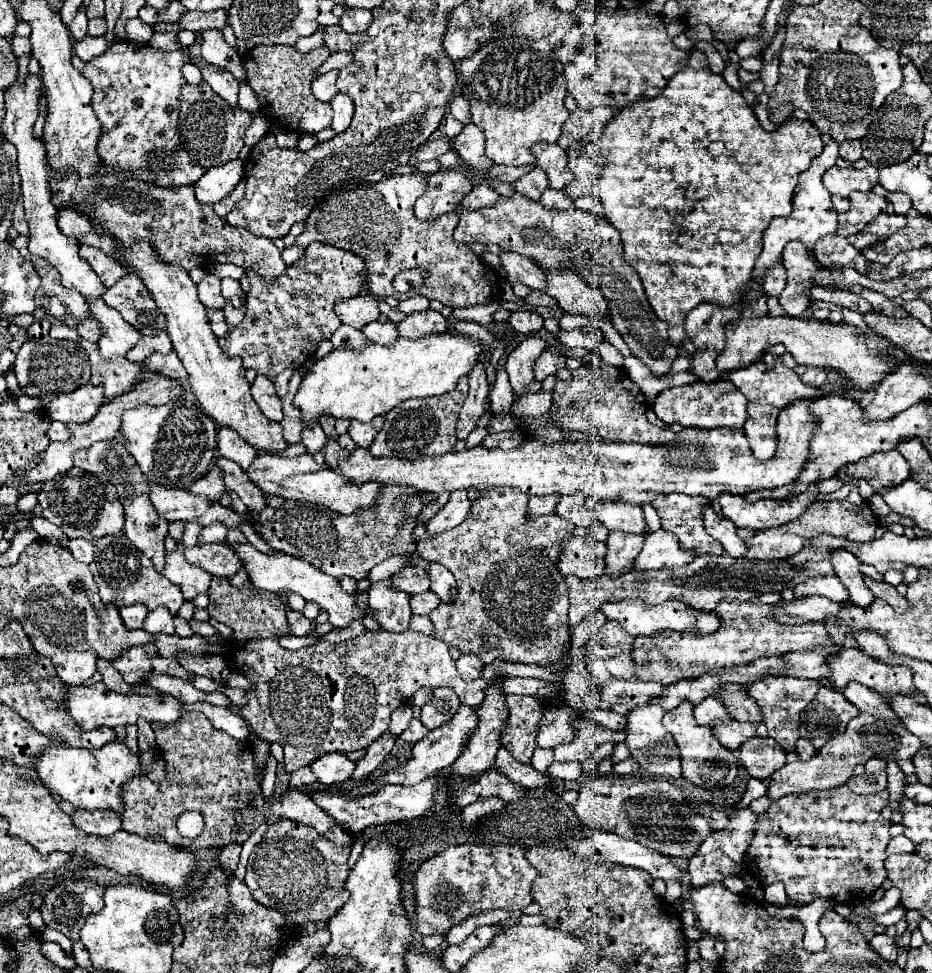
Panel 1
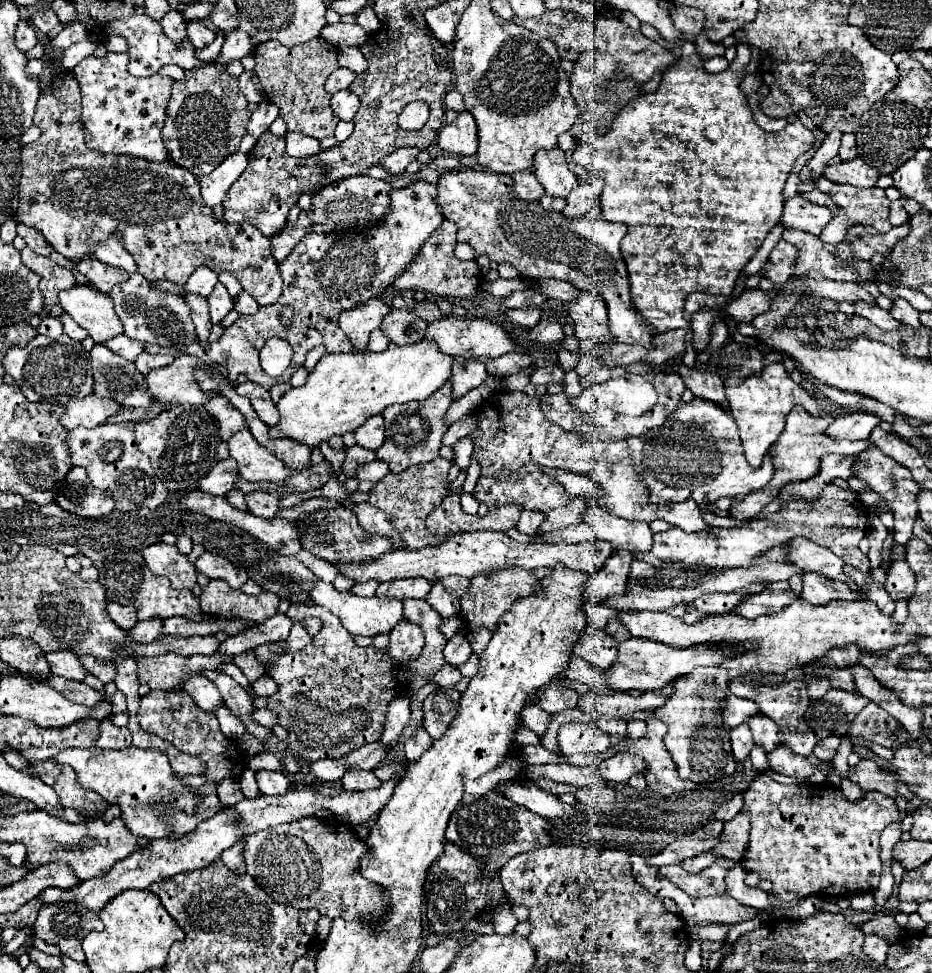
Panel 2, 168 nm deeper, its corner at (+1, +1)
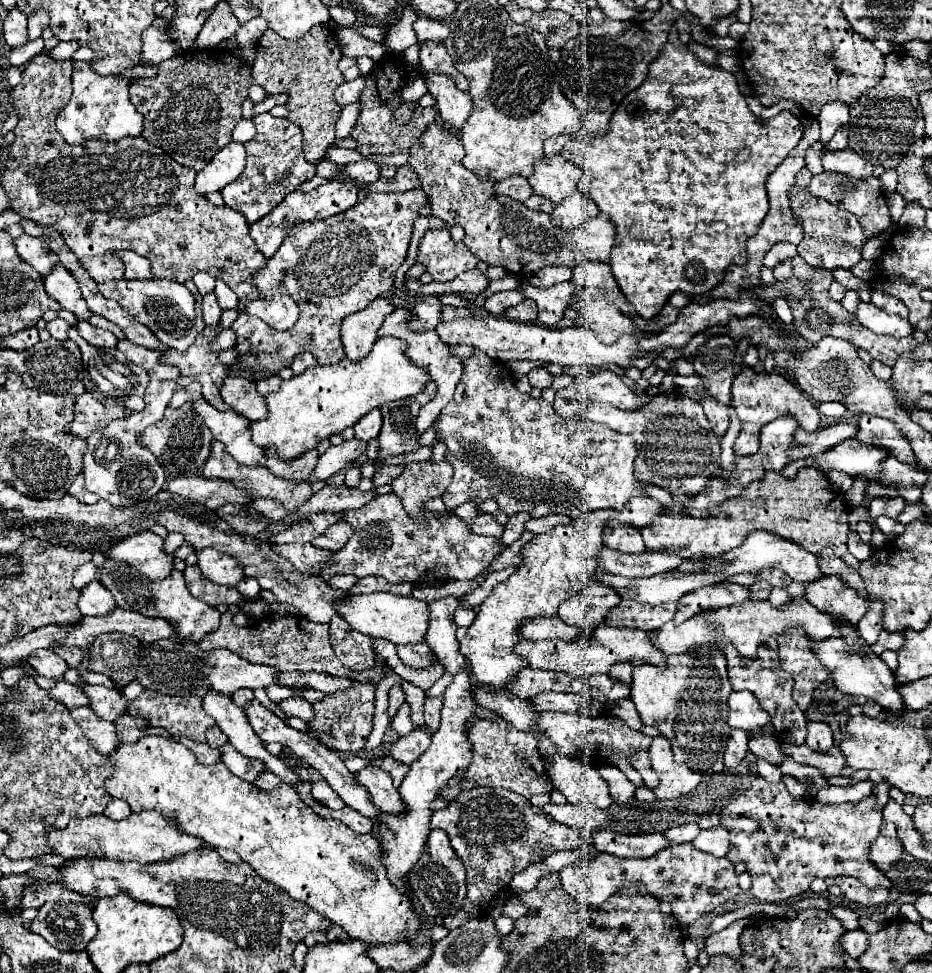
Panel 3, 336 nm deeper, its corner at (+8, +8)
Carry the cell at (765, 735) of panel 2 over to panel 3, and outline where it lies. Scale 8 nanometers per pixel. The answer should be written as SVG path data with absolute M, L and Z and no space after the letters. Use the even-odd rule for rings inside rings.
M763 730L755 736L751 736L749 740L749 750L759 756L759 758L765 758L767 762L771 764L781 764L781 758L783 758L783 752L781 752L781 742L775 738L775 734Z

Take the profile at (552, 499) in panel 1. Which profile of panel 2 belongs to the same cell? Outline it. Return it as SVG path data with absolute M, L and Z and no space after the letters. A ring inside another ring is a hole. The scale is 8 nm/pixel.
M522 511L520 521L516 523L516 529L520 533L524 533L524 535L536 535L542 521L544 521L544 513L528 513L528 511Z

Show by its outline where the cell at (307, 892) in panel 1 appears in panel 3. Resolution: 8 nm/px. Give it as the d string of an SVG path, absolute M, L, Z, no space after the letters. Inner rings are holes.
M143 736L139 742L133 742L133 744L121 744L117 746L117 750L113 754L107 756L111 766L115 768L113 776L109 776L105 780L105 790L113 796L113 798L121 798L125 800L129 806L131 806L131 812L143 812L143 810L157 810L161 814L165 814L167 818L175 820L177 822L177 828L179 830L185 830L187 834L193 834L201 840L205 840L209 846L213 848L229 848L233 852L237 852L241 856L243 862L247 862L261 878L267 878L269 882L273 882L275 886L279 886L281 890L285 890L293 900L301 900L305 904L309 904L311 908L315 908L319 914L323 914L325 918L329 918L333 924L339 924L351 938L361 938L365 944L387 944L387 942L399 942L403 938L411 938L417 928L419 928L419 918L417 918L417 912L413 910L413 906L409 904L409 898L405 898L401 892L395 890L395 886L387 880L385 876L385 866L381 864L379 860L379 842L373 834L359 834L359 832L353 832L347 824L339 822L339 820L331 820L331 818L321 818L319 814L315 814L303 800L299 800L297 792L291 788L291 786L279 786L275 790L259 790L255 784L249 784L241 778L237 778L235 774L229 774L229 768L223 766L223 762L217 762L217 764L211 764L211 766L203 766L195 760L195 756L181 744L177 742L175 738L163 738L163 736Z

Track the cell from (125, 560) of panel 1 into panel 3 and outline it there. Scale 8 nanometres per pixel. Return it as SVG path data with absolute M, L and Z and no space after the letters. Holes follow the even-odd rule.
M105 558L105 564L101 566L101 584L113 594L119 608L137 610L143 616L161 616L161 618L173 620L177 624L179 636L201 640L205 634L219 628L217 608L193 598L185 586L183 574L177 570L173 570L171 578L153 582L149 578L141 578L141 574L133 570L133 566L125 566L125 562L113 562L111 558Z

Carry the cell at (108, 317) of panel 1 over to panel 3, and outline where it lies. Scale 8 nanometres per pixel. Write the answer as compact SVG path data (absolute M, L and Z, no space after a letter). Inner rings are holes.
M57 264L45 278L45 292L55 298L61 308L73 312L77 316L77 320L89 320L91 318L91 310L85 306L85 300L81 298L81 290L77 286L77 280L71 276L71 272L67 268L63 268L61 264Z

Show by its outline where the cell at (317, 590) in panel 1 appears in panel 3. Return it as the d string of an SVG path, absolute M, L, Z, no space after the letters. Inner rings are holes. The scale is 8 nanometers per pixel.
M373 592L363 596L347 594L341 600L335 600L335 610L353 630L369 636L381 636L395 644L421 642L429 628L427 604L415 600L413 596L393 596L387 592Z

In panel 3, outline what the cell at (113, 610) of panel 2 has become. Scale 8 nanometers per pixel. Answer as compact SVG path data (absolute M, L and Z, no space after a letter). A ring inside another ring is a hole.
M93 580L81 590L79 598L79 610L83 616L105 616L113 608L117 608L111 592L101 586L101 582Z

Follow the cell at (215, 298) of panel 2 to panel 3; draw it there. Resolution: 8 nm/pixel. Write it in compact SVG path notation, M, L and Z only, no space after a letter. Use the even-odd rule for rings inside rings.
M215 292L205 294L205 296L203 296L203 320L205 320L205 324L207 324L207 326L217 324L219 318L221 318L221 314L223 314L223 310L221 310L219 304L217 304Z

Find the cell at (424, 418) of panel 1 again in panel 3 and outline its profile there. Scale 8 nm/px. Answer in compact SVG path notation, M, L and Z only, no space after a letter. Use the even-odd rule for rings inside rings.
M429 382L425 390L421 390L417 396L403 398L403 400L381 406L383 426L377 438L379 442L377 460L385 462L391 456L415 452L419 448L419 434L415 430L415 418L419 410L433 396L435 396L435 382Z

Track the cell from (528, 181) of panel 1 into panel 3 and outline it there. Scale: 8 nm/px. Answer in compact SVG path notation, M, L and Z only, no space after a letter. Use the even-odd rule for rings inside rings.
M513 174L501 182L495 184L495 192L497 194L505 194L513 200L519 200L519 202L525 202L531 194L533 194L533 188L529 186L527 178L521 176L521 174Z

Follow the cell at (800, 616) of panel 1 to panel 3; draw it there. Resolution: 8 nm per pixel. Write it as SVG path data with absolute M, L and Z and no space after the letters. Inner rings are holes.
M723 582L719 586L705 586L705 588L685 594L679 600L673 622L681 624L699 612L741 604L745 600L749 600L749 586L741 586L741 584L733 584L733 582Z

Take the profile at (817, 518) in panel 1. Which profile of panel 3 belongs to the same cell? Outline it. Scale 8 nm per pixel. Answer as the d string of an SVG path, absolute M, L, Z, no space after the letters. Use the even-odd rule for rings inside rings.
M815 468L799 470L797 478L785 480L779 472L767 472L763 480L751 482L741 496L729 498L725 504L715 506L713 512L705 518L669 518L657 516L653 524L641 528L643 542L647 552L665 550L667 554L677 554L685 560L701 562L741 546L753 530L775 532L783 538L789 538L809 552L817 554L823 548L831 548L837 556L847 552L847 534L849 534L849 506L843 492L835 490L823 472Z

